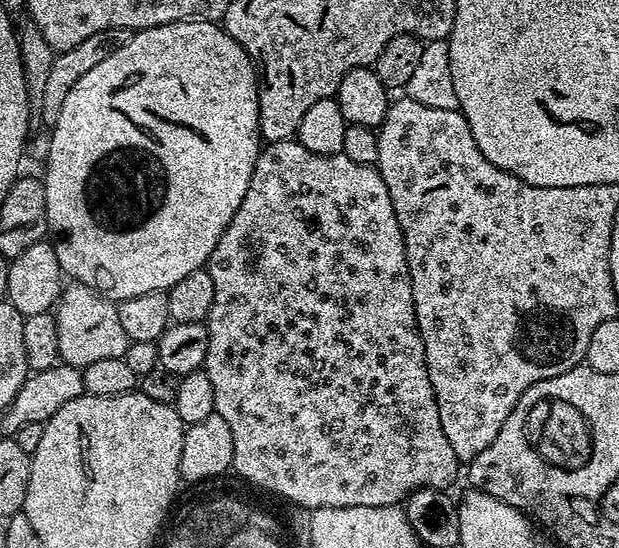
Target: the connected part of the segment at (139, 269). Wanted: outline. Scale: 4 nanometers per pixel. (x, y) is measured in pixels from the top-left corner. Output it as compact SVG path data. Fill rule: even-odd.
M170 21L167 25L158 25L152 29L140 29L132 32L129 43L125 47L116 49L108 57L101 59L93 71L88 71L86 75L81 75L77 79L77 84L71 88L69 95L65 95L65 103L61 103L61 115L57 115L57 123L50 130L51 142L47 145L47 174L42 174L41 180L45 187L45 207L47 208L47 227L50 240L55 247L57 263L63 269L64 274L71 281L79 281L82 285L87 285L91 289L96 289L102 297L108 297L116 303L125 299L133 299L133 295L145 295L146 293L157 293L166 291L177 283L177 279L185 279L193 271L204 268L207 260L211 258L211 252L217 247L221 235L229 227L237 207L241 207L241 199L245 199L245 191L249 191L249 179L255 170L255 164L259 158L261 148L261 138L259 135L259 83L257 80L257 69L247 52L229 36L227 30L220 27L213 21Z

